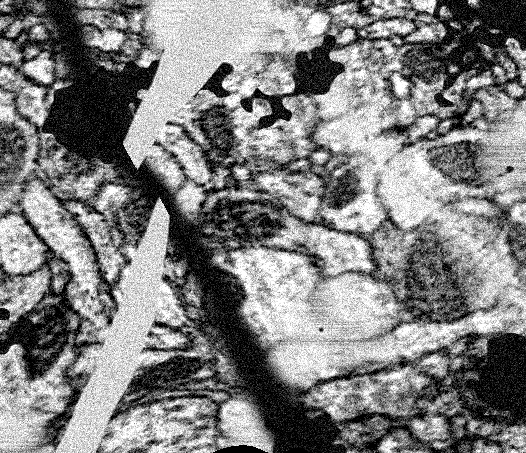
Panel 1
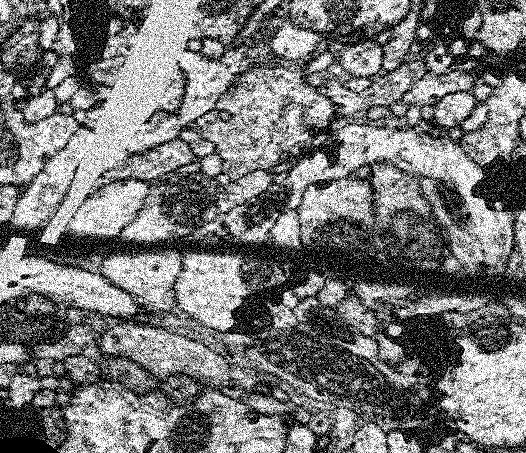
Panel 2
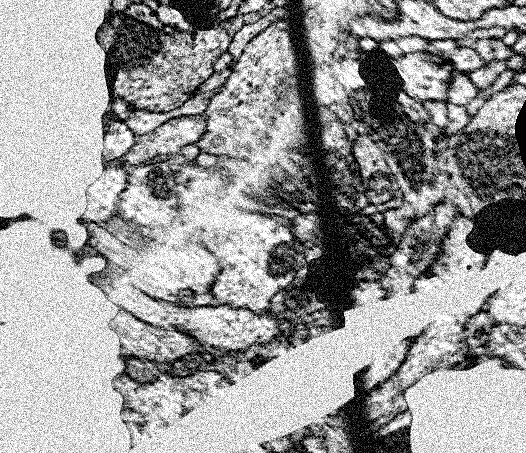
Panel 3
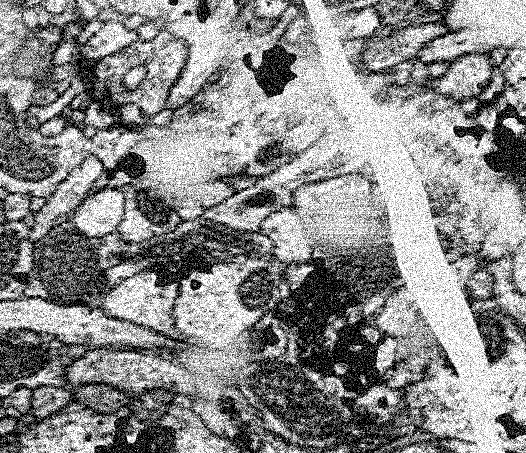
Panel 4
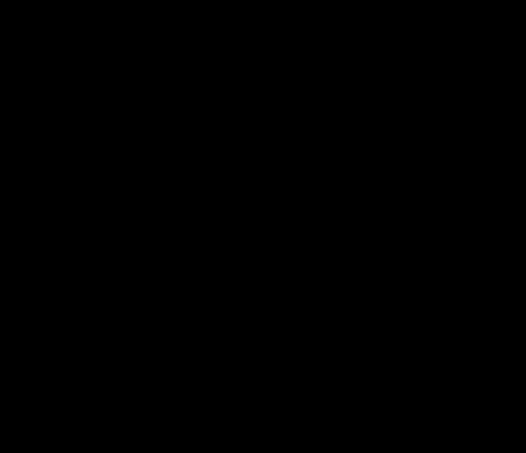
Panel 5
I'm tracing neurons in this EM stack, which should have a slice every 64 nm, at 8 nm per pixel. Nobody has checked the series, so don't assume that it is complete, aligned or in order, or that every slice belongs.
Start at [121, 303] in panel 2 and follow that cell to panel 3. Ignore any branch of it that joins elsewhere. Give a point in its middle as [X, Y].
[234, 330]

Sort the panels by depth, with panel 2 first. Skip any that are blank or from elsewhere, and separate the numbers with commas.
2, 4, 1, 3

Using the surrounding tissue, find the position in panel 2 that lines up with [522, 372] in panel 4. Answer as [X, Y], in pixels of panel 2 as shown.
[523, 371]

